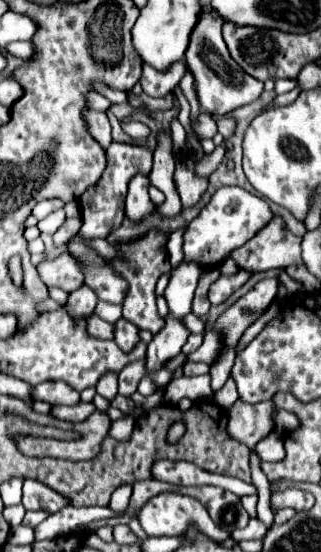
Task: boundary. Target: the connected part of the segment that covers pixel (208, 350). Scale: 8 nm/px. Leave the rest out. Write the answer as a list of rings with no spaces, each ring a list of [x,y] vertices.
[[[205,330],[205,340],[203,340],[203,344],[199,346],[199,350],[195,350],[195,352],[191,352],[191,354],[187,356],[187,362],[191,362],[191,360],[201,360],[201,362],[205,362],[205,364],[211,364],[211,362],[217,358],[219,348],[221,348],[219,336],[217,336],[215,332],[211,332],[211,330]]]

